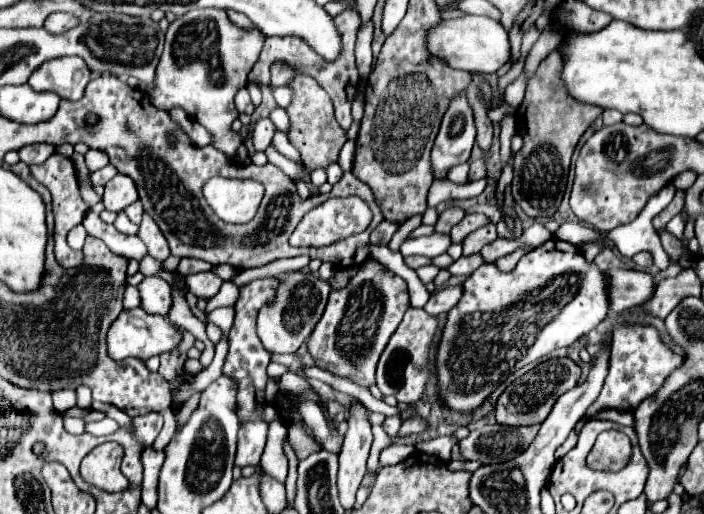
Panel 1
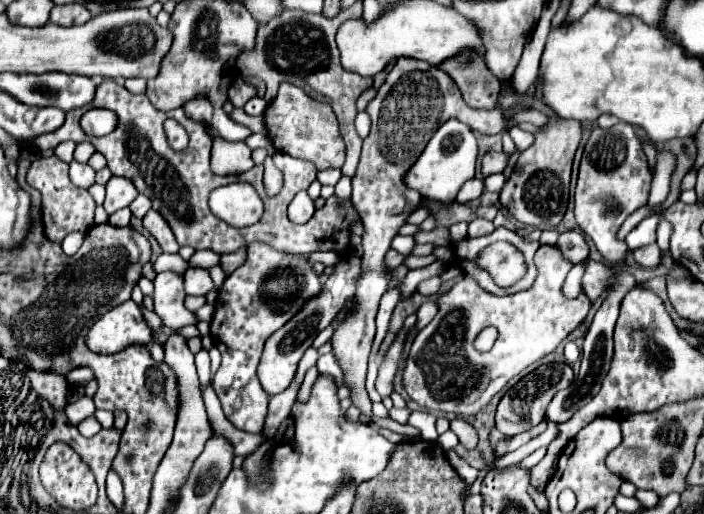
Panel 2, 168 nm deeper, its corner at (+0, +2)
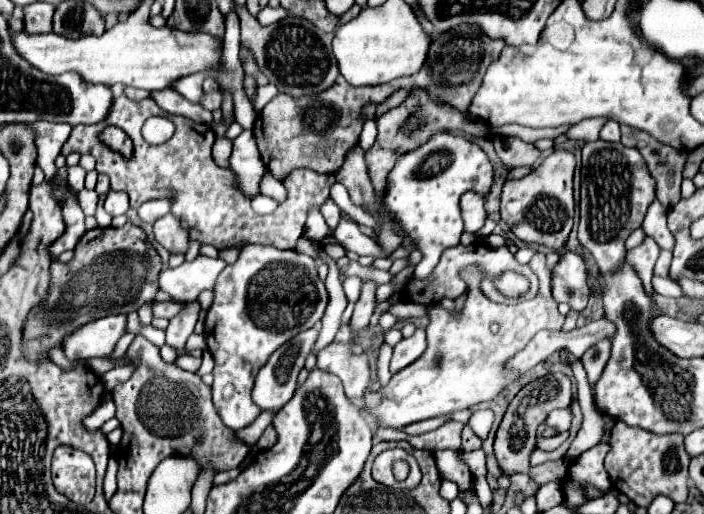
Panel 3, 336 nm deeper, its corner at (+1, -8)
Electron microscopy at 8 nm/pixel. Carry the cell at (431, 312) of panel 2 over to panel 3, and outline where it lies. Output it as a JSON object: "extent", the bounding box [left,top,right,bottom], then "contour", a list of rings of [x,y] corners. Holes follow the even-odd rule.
{"extent":[391,328,427,374],"contour":[[[417,328],[411,338],[403,338],[395,348],[393,348],[393,360],[391,360],[391,374],[403,370],[411,362],[415,362],[427,348],[425,340],[425,330]]]}

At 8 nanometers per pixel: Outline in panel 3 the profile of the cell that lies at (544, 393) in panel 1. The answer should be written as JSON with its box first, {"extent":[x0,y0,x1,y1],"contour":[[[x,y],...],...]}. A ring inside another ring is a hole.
{"extent":[495,372,573,476],"contour":[[[561,372],[547,374],[521,388],[521,392],[509,404],[505,418],[495,436],[495,456],[497,456],[497,464],[503,470],[503,474],[511,476],[511,474],[517,474],[529,468],[529,456],[535,450],[535,436],[537,436],[539,424],[545,422],[545,418],[549,416],[553,408],[567,408],[571,402],[573,402],[571,380],[569,376]]]}

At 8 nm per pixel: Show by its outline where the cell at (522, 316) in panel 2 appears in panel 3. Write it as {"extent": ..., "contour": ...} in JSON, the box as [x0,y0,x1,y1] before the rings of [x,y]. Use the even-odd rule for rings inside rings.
{"extent":[361,252,565,428],"contour":[[[537,252],[529,260],[529,268],[539,276],[539,292],[533,300],[505,306],[489,300],[481,288],[475,286],[469,288],[465,308],[459,316],[449,314],[439,304],[429,306],[429,346],[425,354],[409,364],[409,368],[397,372],[387,386],[363,394],[361,412],[371,416],[373,426],[405,428],[419,420],[471,408],[493,400],[503,388],[519,378],[519,374],[505,370],[505,362],[523,350],[539,330],[561,330],[565,322],[565,316],[559,314],[557,302],[551,296],[551,270],[545,266],[545,254]],[[493,322],[499,324],[497,332],[491,332]]]}

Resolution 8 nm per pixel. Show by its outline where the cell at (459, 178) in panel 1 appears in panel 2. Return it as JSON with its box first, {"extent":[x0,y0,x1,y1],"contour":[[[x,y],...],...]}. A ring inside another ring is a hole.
{"extent":[456,178,484,204],"contour":[[[470,178],[470,180],[466,180],[466,182],[462,184],[458,196],[456,196],[456,202],[464,204],[464,202],[470,202],[470,200],[478,198],[478,196],[482,194],[482,188],[484,188],[484,184],[482,184],[480,178]]]}

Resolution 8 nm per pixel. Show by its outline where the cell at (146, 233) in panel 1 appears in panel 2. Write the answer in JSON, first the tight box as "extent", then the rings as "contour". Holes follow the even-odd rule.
{"extent":[142,210,180,254],"contour":[[[148,210],[148,214],[144,216],[142,224],[144,224],[144,228],[146,228],[146,230],[148,230],[156,240],[158,240],[162,252],[170,252],[170,254],[178,252],[180,246],[178,246],[174,234],[172,234],[168,222],[166,222],[166,220],[156,212],[156,210]]]}

